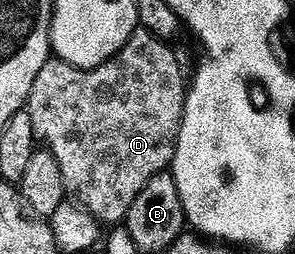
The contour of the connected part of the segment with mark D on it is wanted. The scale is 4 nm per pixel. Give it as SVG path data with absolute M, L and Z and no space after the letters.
M140 27L131 36L127 46L101 67L74 69L69 63L52 59L45 63L45 67L41 67L41 75L37 75L37 83L33 83L33 91L29 95L25 111L29 115L29 119L33 119L36 142L42 143L51 152L53 159L57 161L57 167L61 167L61 179L67 188L67 197L82 205L104 226L122 226L129 215L129 207L133 207L133 199L137 199L137 195L141 195L145 183L149 183L149 179L153 179L153 175L168 172L172 168L175 160L175 148L179 142L179 132L183 122L183 108L187 102L187 90L189 88L185 77L183 81L183 69L179 66L179 57L173 50L175 49L166 41L162 41L157 35L153 35L149 30Z

